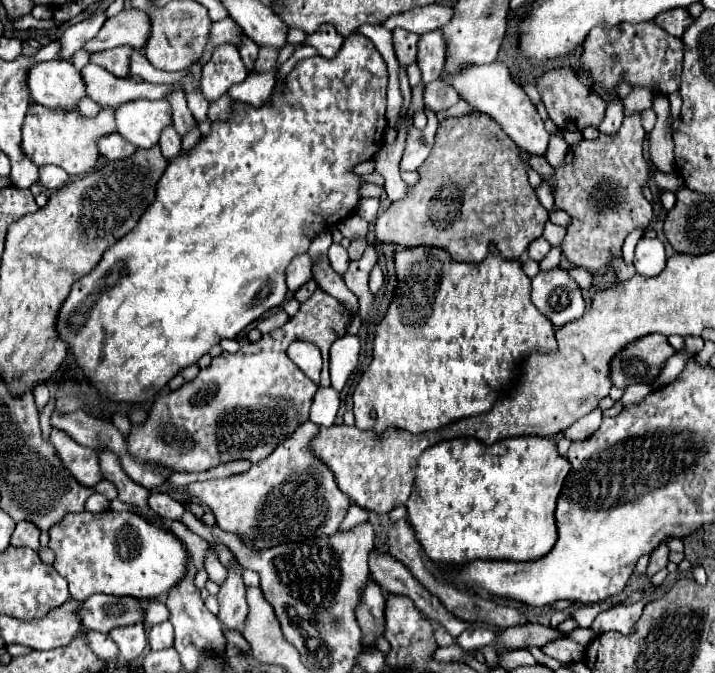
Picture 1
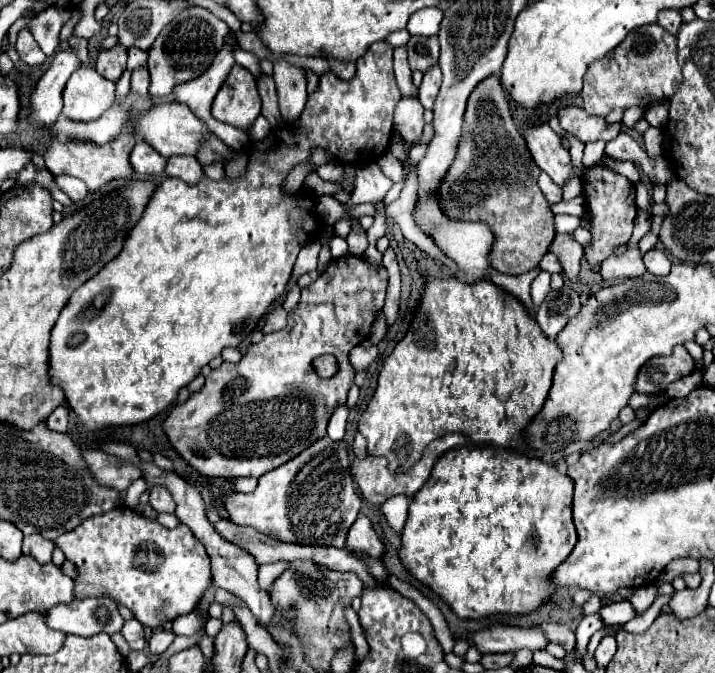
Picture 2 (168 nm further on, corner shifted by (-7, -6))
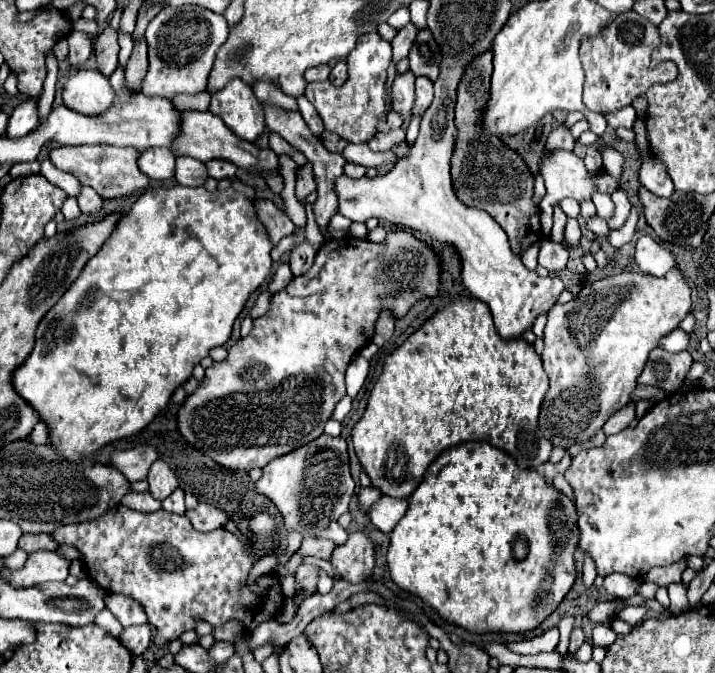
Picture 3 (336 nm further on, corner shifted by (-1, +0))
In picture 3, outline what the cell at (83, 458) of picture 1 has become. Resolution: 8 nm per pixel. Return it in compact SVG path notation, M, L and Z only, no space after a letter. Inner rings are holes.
M134 447L134 449L116 449L110 455L110 463L122 471L122 475L134 483L140 479L146 479L150 465L158 459L158 453L154 447Z

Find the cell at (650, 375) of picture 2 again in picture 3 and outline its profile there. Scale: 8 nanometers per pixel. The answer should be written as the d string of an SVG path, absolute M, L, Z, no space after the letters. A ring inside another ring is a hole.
M654 349L646 361L642 375L638 377L640 385L654 385L666 393L674 393L692 365L692 355L682 353L664 353L664 349Z

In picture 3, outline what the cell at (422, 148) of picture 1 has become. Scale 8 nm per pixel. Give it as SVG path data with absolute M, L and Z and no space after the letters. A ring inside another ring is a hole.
M412 71L396 75L392 83L392 109L406 121L410 119L410 109L414 107L414 79Z

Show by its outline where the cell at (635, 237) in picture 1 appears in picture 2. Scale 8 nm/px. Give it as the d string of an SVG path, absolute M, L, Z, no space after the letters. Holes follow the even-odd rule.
M639 182L635 184L635 201L636 205L639 209L644 211L644 213L648 213L650 215L650 223L652 223L651 218L652 214L650 213L650 207L652 206L650 203L650 197L648 190L644 183Z

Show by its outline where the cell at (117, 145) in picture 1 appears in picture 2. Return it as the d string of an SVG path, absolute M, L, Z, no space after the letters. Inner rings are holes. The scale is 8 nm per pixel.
M138 141L132 155L130 155L130 163L134 167L136 173L140 175L162 175L162 171L166 169L166 157L162 157L152 145Z

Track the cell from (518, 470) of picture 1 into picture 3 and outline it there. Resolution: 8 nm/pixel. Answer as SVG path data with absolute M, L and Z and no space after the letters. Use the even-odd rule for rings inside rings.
M470 441L470 443L462 443L458 447L444 451L430 463L428 473L424 473L422 483L410 495L406 515L398 521L398 525L394 527L394 531L390 535L390 547L388 547L386 557L388 557L392 581L398 587L418 595L424 603L428 603L432 609L436 609L448 623L460 625L460 627L464 627L468 631L476 631L476 633L486 633L486 631L518 633L518 631L530 631L530 629L538 627L558 607L558 603L564 599L564 595L572 587L572 583L576 579L576 567L574 567L574 557L572 557L576 551L576 545L578 545L576 507L562 491L558 491L554 485L550 485L546 481L546 477L542 473L538 473L536 469L520 469L508 453L492 447L490 443Z

